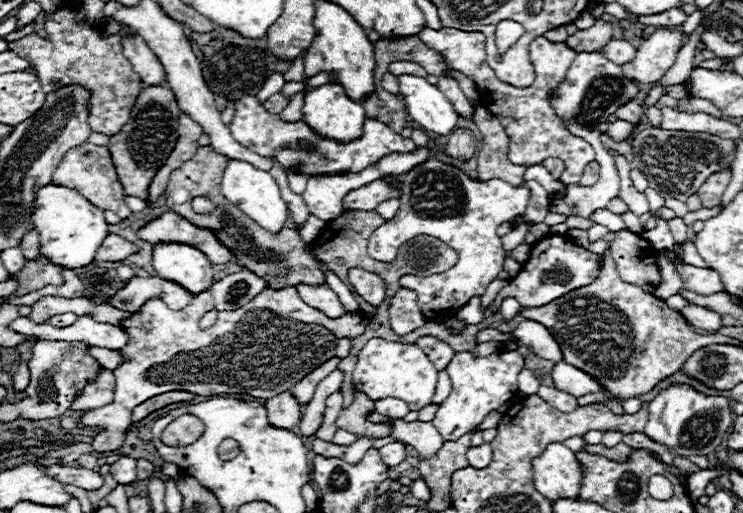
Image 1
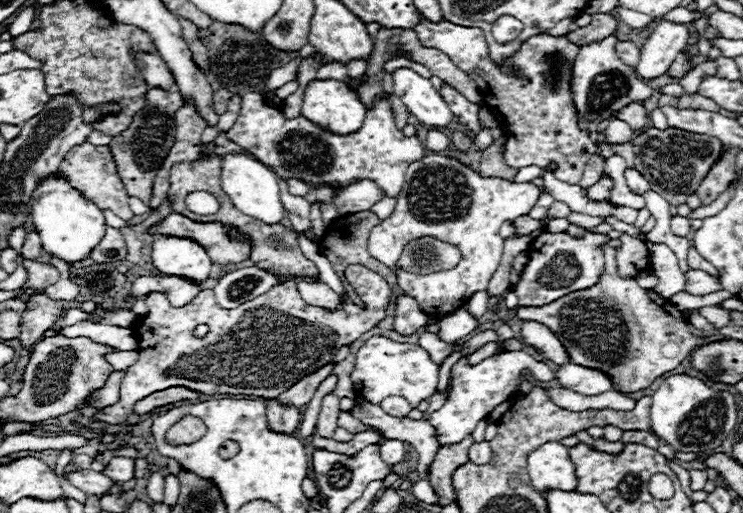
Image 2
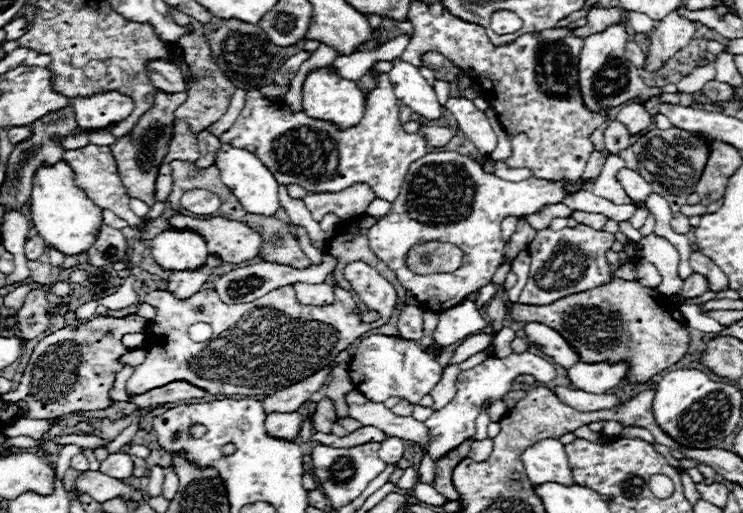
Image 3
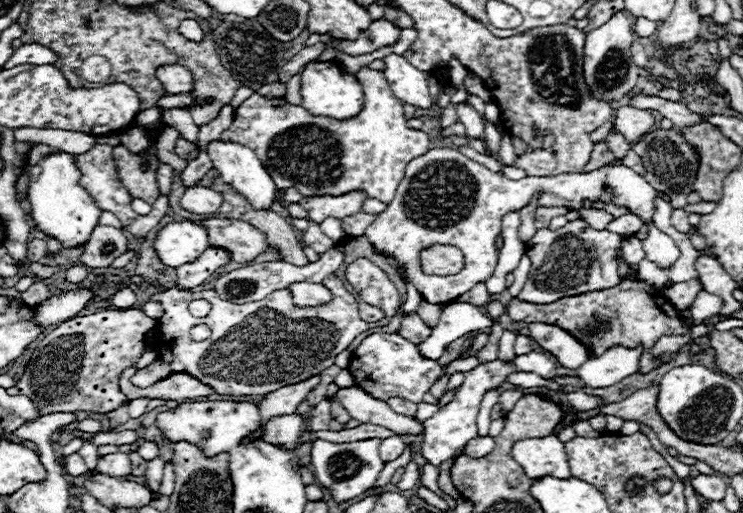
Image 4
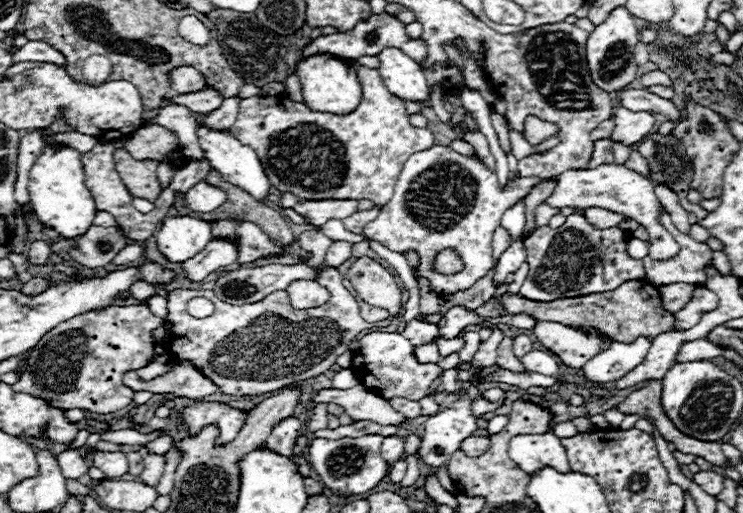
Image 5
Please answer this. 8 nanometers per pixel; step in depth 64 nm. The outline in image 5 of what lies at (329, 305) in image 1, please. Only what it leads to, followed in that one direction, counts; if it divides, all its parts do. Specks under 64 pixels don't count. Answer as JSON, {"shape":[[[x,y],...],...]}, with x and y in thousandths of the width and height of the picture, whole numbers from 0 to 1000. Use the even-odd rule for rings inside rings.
{"shape":[[[398,546],[385,561],[385,569],[390,573],[396,600],[423,600],[444,585],[444,569],[423,546]]]}

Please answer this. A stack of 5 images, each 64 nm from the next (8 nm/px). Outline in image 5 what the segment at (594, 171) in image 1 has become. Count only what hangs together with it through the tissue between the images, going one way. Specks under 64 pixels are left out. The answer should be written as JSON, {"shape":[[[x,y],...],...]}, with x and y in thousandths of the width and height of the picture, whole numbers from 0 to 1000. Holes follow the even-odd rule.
{"shape":[[[813,269],[799,277],[799,296],[797,296],[797,312],[791,320],[791,327],[802,327],[808,320],[824,320],[826,316],[826,300],[824,300],[824,273]]]}

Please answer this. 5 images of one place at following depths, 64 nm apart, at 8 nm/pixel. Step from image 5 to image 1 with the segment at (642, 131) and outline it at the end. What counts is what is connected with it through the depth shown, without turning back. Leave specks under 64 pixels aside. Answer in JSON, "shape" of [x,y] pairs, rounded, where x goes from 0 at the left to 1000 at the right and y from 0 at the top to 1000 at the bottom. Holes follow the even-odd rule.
{"shape":[[[848,195],[845,203],[840,203],[840,207],[834,207],[834,211],[829,214],[829,226],[832,226],[834,234],[845,234],[848,242],[861,238],[864,222],[867,222],[867,211],[864,211],[861,203],[856,203],[853,195]]]}

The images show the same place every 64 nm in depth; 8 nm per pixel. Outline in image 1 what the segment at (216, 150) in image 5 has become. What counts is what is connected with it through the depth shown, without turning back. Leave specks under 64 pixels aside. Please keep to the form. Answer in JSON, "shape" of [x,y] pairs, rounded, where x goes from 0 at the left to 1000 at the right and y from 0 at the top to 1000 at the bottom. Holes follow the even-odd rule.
{"shape":[[[310,312],[299,347],[299,378],[361,452],[377,452],[382,444],[382,433],[388,429],[388,405],[377,382],[374,359],[361,335],[350,335],[339,327],[339,320]]]}

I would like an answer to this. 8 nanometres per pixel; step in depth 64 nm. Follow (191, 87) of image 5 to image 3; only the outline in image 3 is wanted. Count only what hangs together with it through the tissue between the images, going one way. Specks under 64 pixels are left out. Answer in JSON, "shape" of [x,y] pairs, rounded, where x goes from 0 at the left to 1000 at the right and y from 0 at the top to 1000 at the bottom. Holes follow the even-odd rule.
{"shape":[[[205,117],[199,121],[199,136],[197,136],[199,152],[205,156],[205,164],[218,175],[218,179],[245,179],[253,175],[253,164],[248,160],[242,136],[234,133],[234,125],[223,121],[223,117]]]}

